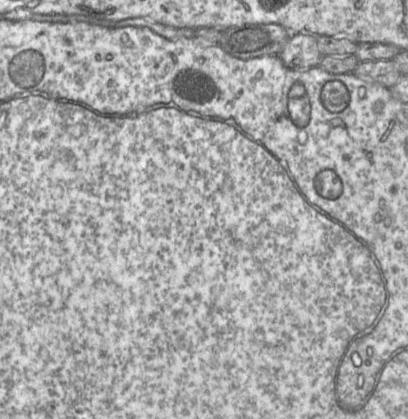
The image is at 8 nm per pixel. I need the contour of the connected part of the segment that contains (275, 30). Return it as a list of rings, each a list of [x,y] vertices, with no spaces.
[[[277,23],[252,24],[220,30],[219,46],[240,59],[278,55],[291,31]]]

